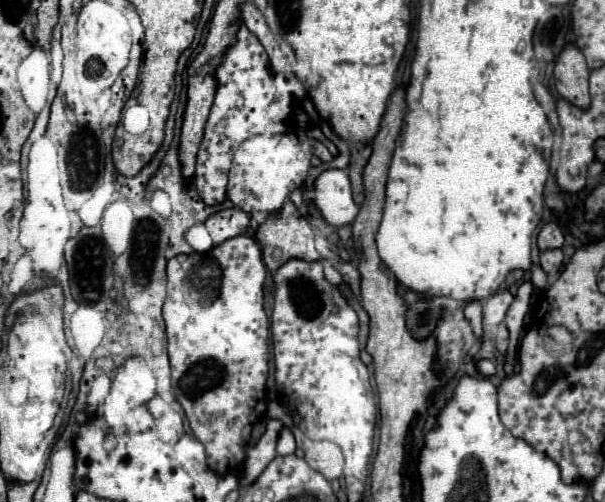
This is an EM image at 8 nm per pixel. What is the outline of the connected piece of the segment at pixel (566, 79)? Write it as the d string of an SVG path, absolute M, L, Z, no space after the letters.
M565 47L555 63L555 87L561 97L579 109L589 109L589 69L575 47Z

